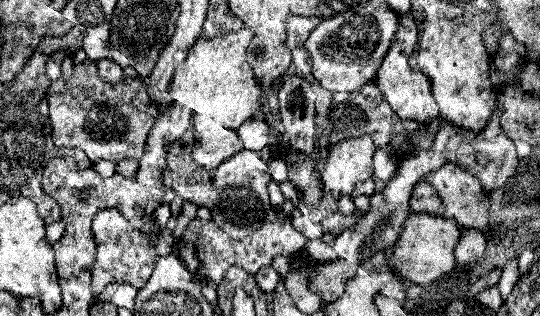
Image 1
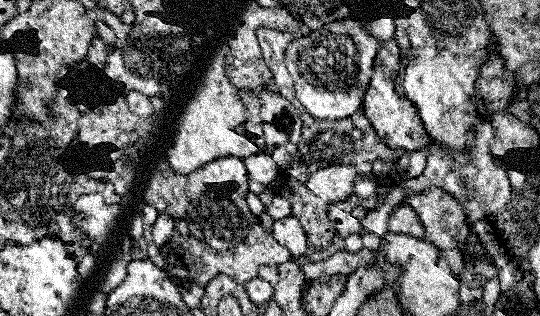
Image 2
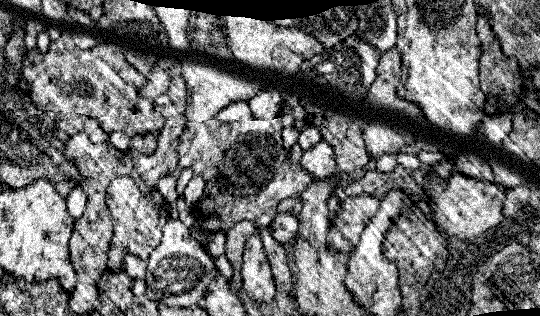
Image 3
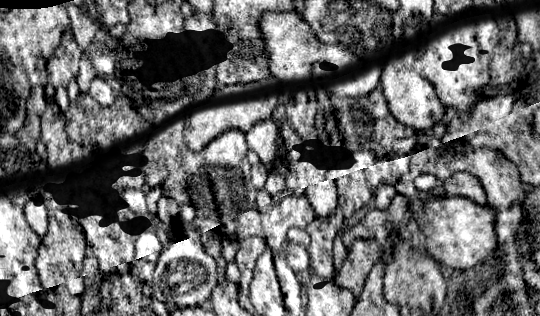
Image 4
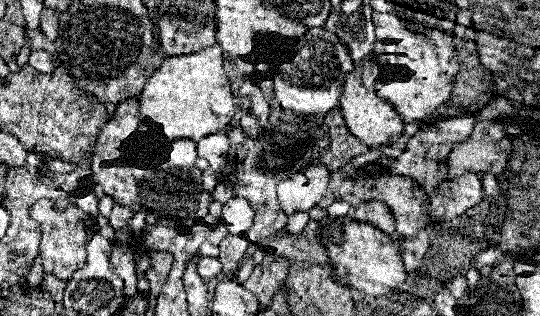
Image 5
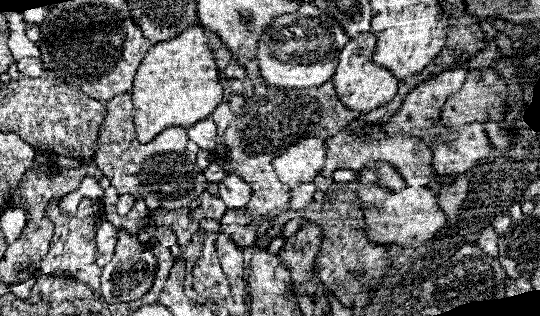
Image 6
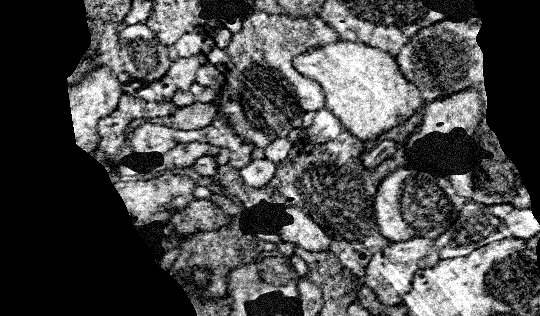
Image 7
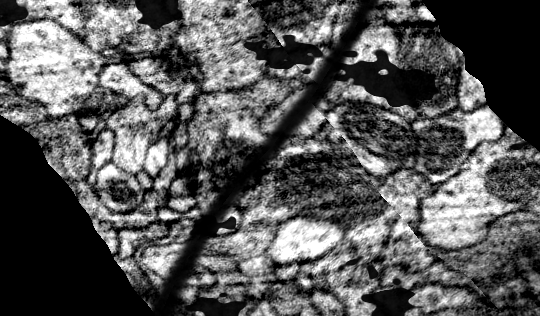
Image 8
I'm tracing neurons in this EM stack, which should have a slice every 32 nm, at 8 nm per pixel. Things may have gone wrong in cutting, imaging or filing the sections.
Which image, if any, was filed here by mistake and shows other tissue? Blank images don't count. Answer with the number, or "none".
none

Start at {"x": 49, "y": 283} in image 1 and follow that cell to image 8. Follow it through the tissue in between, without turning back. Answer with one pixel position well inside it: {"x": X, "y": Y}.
{"x": 56, "y": 67}

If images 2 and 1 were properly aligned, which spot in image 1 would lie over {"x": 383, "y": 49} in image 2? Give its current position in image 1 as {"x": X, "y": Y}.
{"x": 401, "y": 26}

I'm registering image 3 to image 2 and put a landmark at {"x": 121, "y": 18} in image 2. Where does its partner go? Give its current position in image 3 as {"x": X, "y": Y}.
{"x": 92, "y": 14}

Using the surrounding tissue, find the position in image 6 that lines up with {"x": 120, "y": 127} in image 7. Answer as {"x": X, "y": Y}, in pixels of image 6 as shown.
{"x": 190, "y": 308}

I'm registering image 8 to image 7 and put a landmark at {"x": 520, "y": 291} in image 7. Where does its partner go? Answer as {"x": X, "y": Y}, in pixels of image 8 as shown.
{"x": 526, "y": 186}

